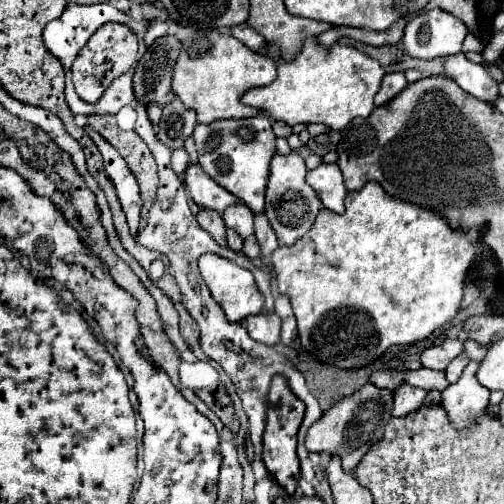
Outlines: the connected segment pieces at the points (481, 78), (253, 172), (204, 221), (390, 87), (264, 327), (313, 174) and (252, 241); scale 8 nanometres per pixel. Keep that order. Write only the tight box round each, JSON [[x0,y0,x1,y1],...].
[[443,53,499,103],[193,113,277,211],[197,209,225,245],[375,73,407,107],[243,313,281,347],[307,165,347,213],[243,235,261,259]]

